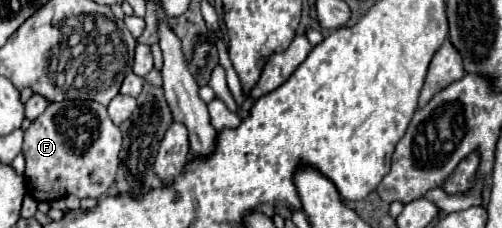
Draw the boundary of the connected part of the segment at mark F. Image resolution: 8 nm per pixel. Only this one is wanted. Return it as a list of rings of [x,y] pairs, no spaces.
[[[66,100],[66,102],[52,102],[48,108],[30,124],[24,132],[24,146],[22,154],[26,158],[26,190],[38,202],[52,202],[74,194],[78,198],[98,198],[106,194],[110,184],[114,182],[120,158],[118,152],[122,148],[122,134],[120,128],[110,120],[106,108],[98,102],[90,100]]]

